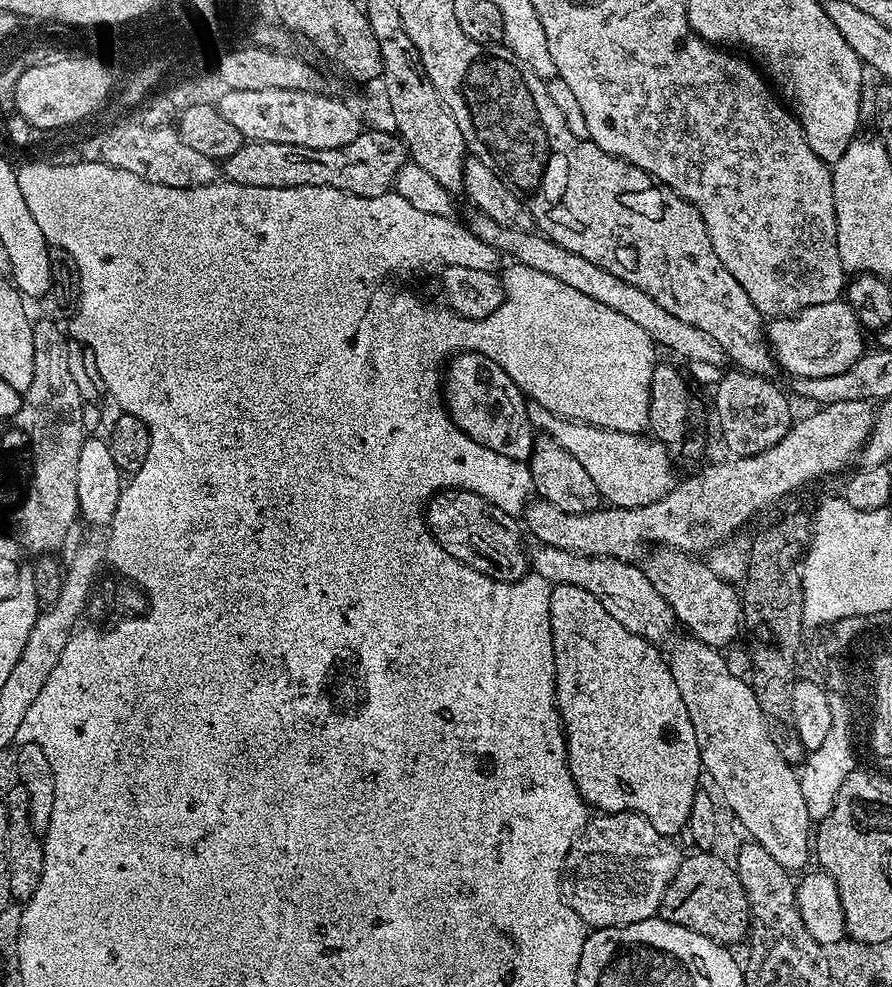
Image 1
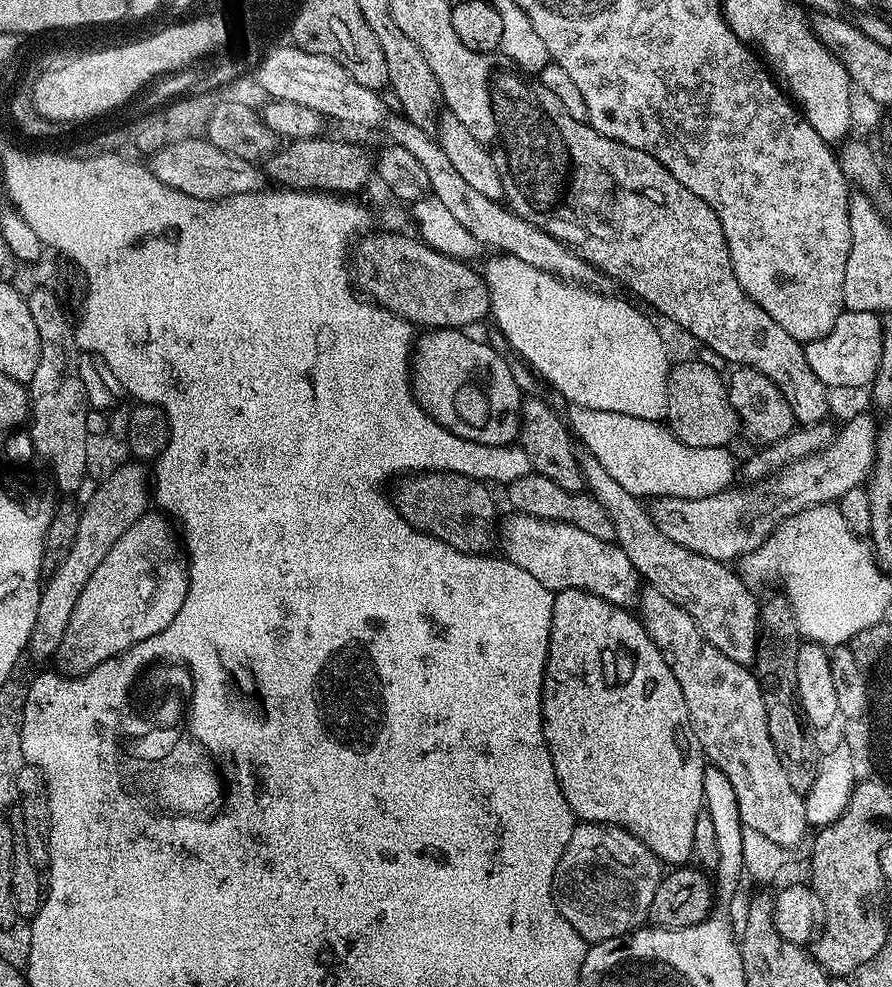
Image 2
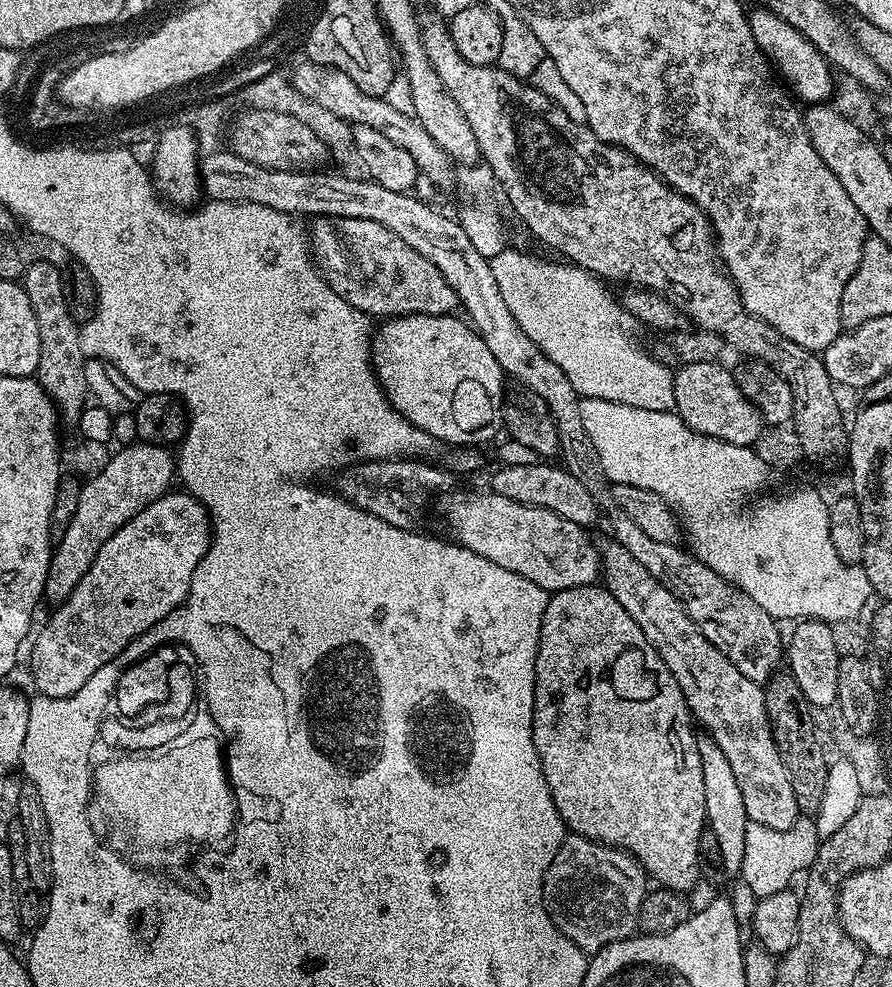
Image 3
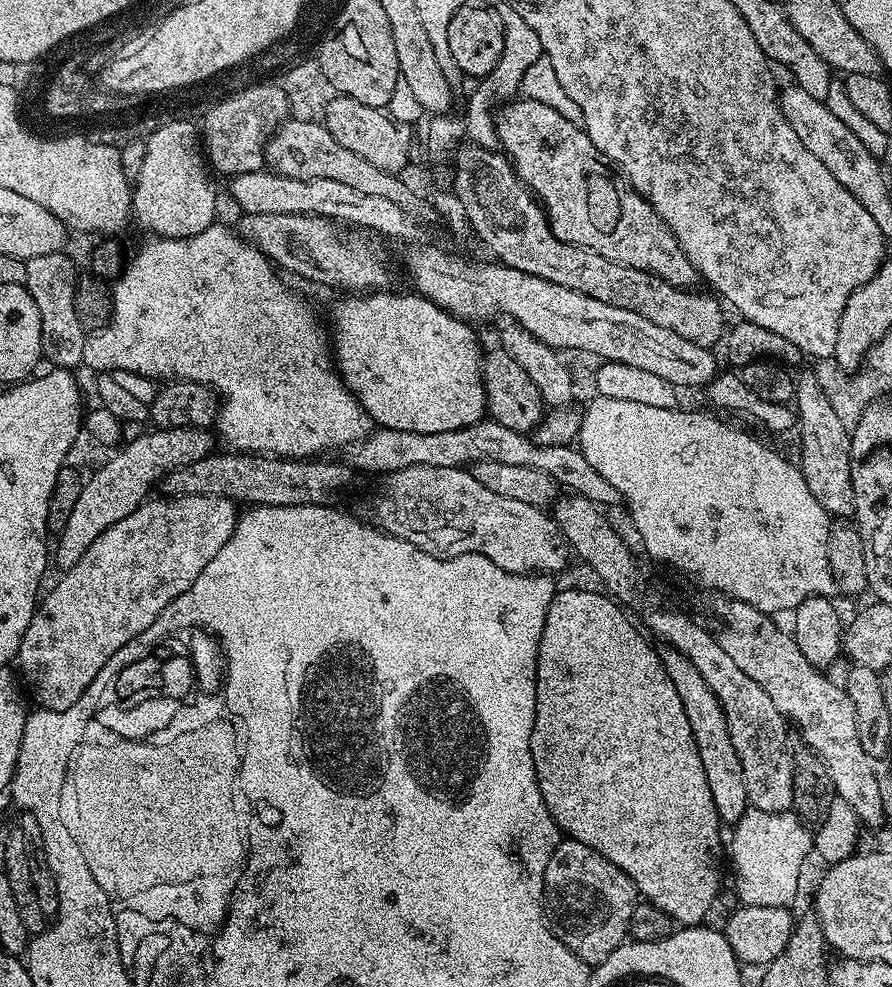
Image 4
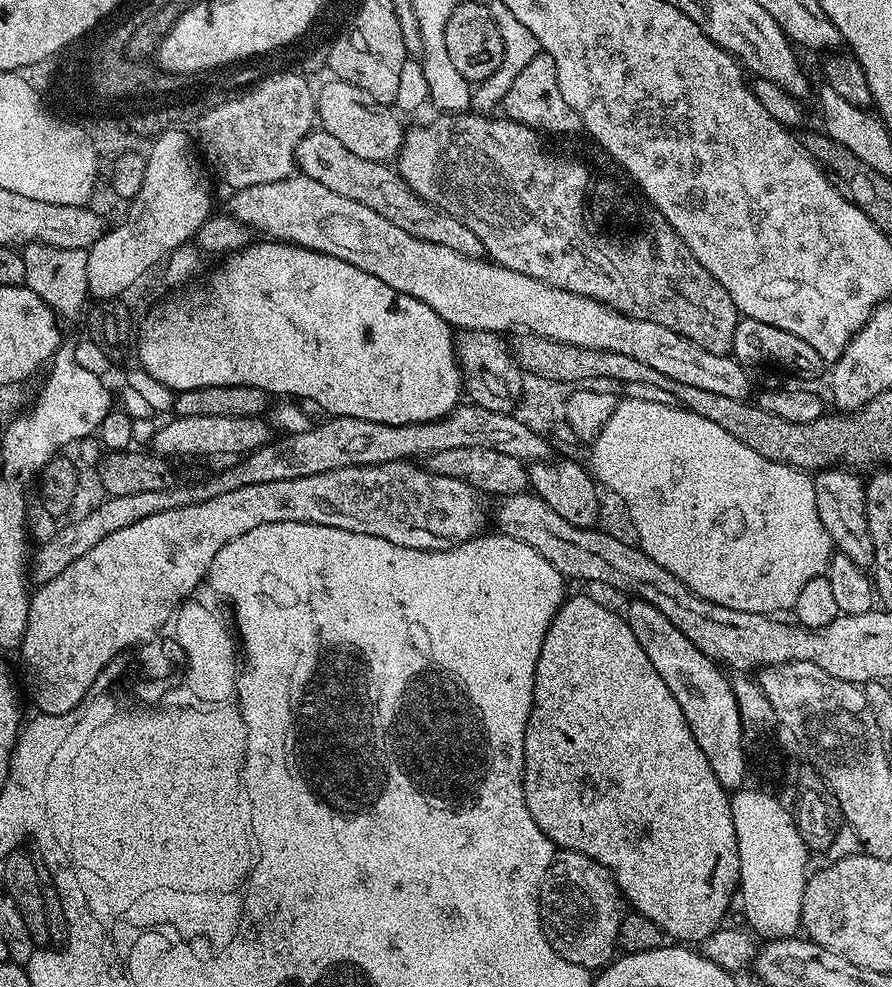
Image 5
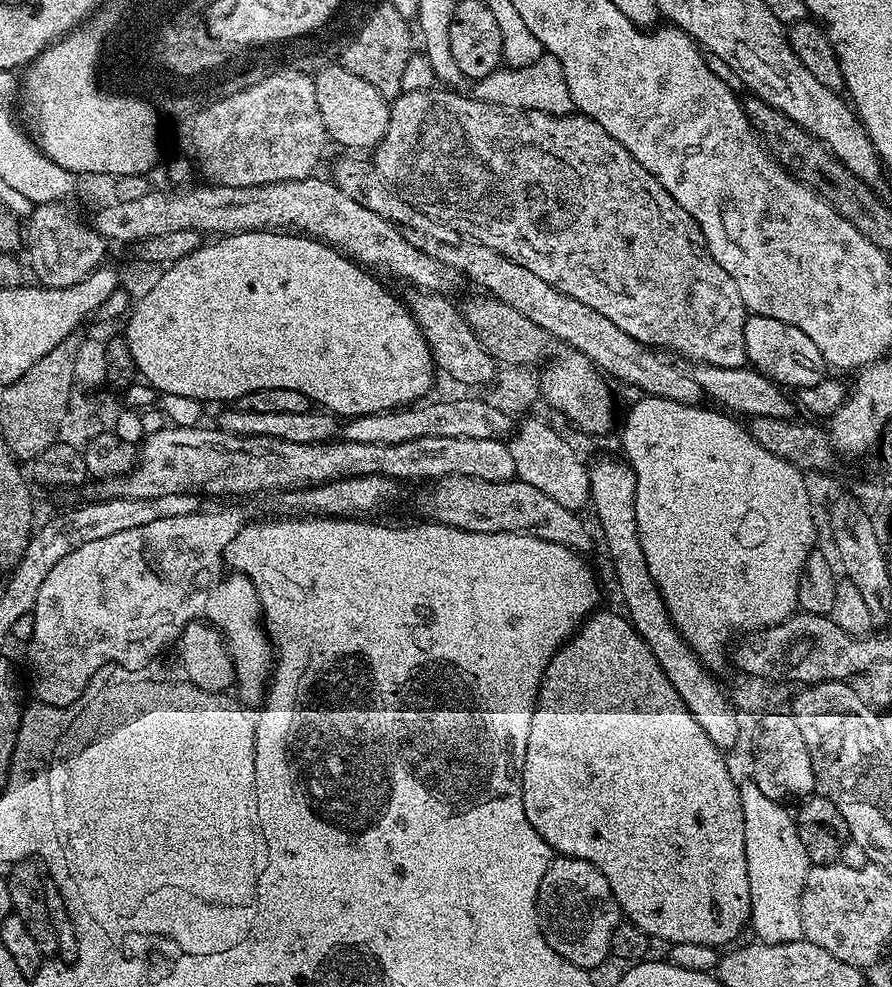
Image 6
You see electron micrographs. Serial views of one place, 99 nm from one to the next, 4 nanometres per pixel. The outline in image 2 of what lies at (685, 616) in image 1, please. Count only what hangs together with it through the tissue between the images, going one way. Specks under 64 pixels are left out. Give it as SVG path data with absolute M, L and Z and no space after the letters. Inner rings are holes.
M587 450L576 452L576 462L584 476L587 495L593 496L598 506L608 512L614 526L615 543L620 545L626 558L630 558L641 577L651 587L666 594L670 602L686 609L700 633L718 646L726 658L745 666L751 665L756 659L756 637L760 626L757 608L752 605L753 589L733 569L732 573L725 561L694 554L694 550L670 542L670 538L652 524L641 497L622 490L622 486L606 474L604 467Z

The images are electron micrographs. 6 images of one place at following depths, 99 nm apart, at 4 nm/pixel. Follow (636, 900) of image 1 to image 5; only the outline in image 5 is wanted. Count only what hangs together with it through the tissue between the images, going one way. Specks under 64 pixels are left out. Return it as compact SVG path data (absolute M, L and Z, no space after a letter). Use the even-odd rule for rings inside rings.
M557 851L540 887L540 923L559 956L589 970L600 970L611 964L618 952L618 926L622 926L625 911L626 901L611 870L581 852Z

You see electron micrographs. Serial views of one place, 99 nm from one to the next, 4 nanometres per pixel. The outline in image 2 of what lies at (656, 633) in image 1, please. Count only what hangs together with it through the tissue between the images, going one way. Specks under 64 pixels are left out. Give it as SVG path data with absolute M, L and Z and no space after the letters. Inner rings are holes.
M509 515L509 520L498 528L498 548L504 551L513 569L538 578L553 594L562 590L582 590L594 594L619 608L635 605L642 588L642 577L626 558L620 545L612 540L594 538L578 526L557 520L539 520L533 516Z

